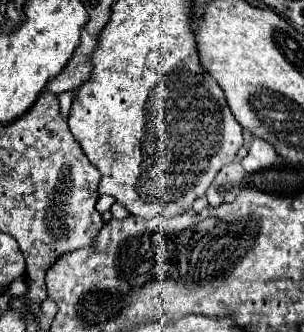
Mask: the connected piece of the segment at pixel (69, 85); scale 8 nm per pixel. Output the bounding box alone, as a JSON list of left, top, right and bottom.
[42,55,92,95]

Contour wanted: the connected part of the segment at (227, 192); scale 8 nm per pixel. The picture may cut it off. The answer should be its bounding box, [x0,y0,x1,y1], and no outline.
[206,161,244,207]

